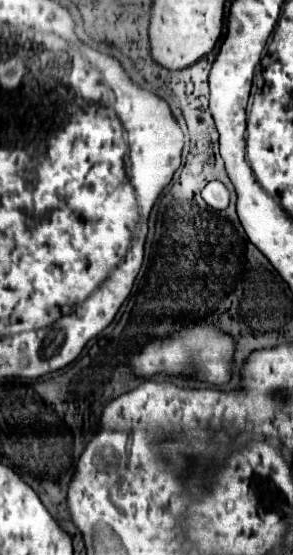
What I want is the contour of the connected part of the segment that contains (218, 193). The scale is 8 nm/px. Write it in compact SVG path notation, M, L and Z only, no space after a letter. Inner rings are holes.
M217 180L209 182L209 184L203 188L201 196L203 196L203 200L205 200L211 208L215 208L215 210L225 210L225 208L229 206L229 190L225 188L223 182L217 182Z

